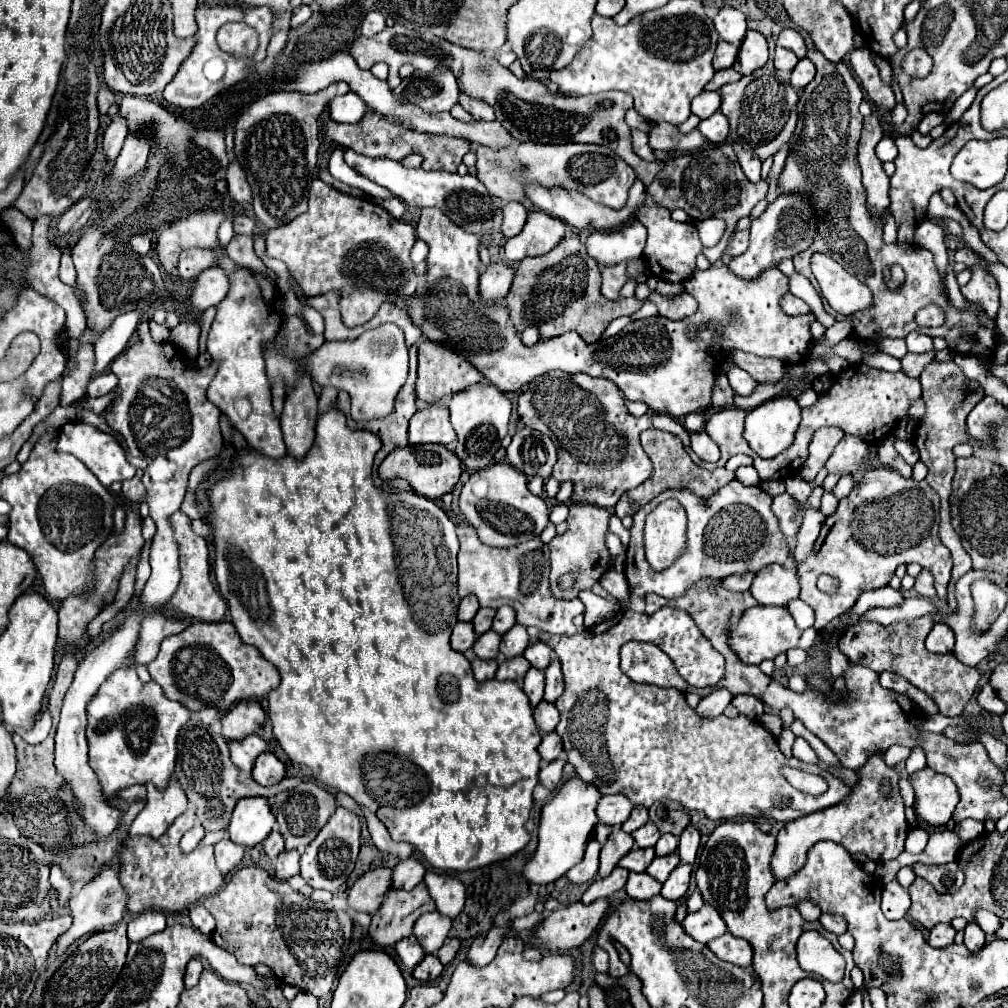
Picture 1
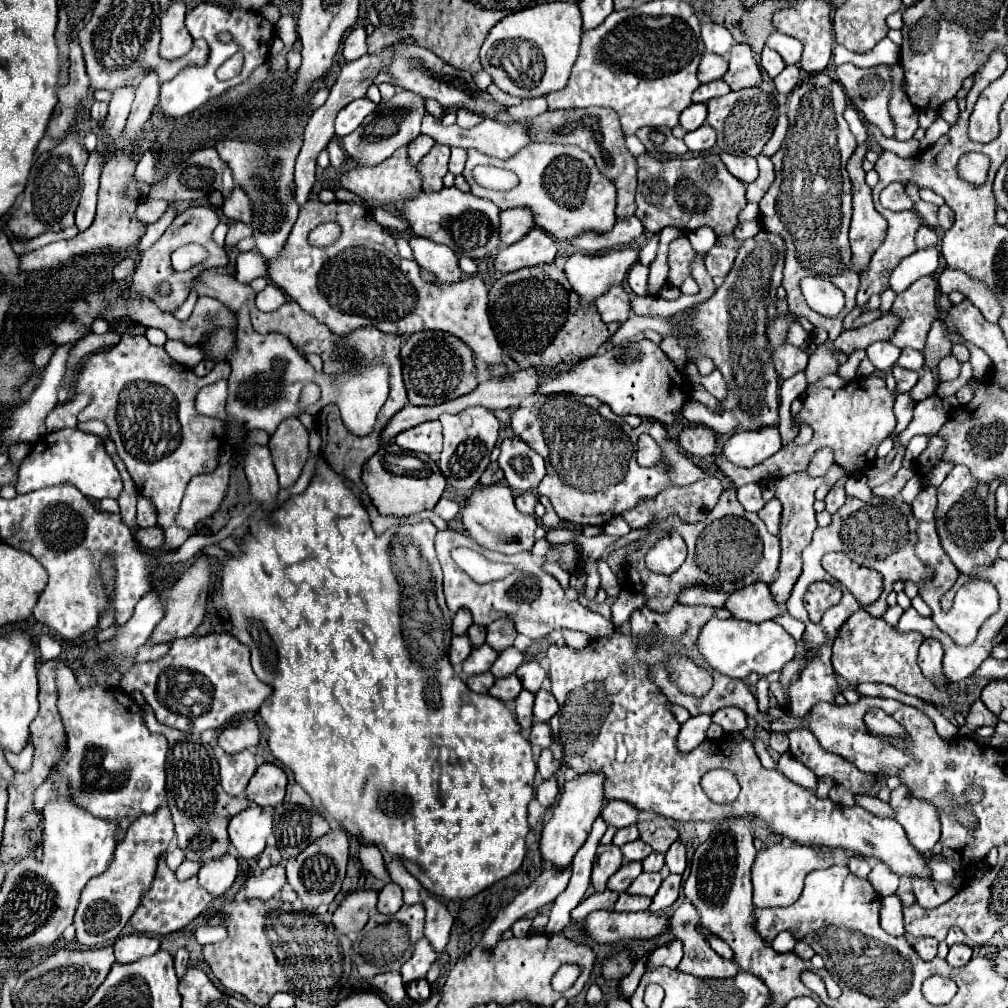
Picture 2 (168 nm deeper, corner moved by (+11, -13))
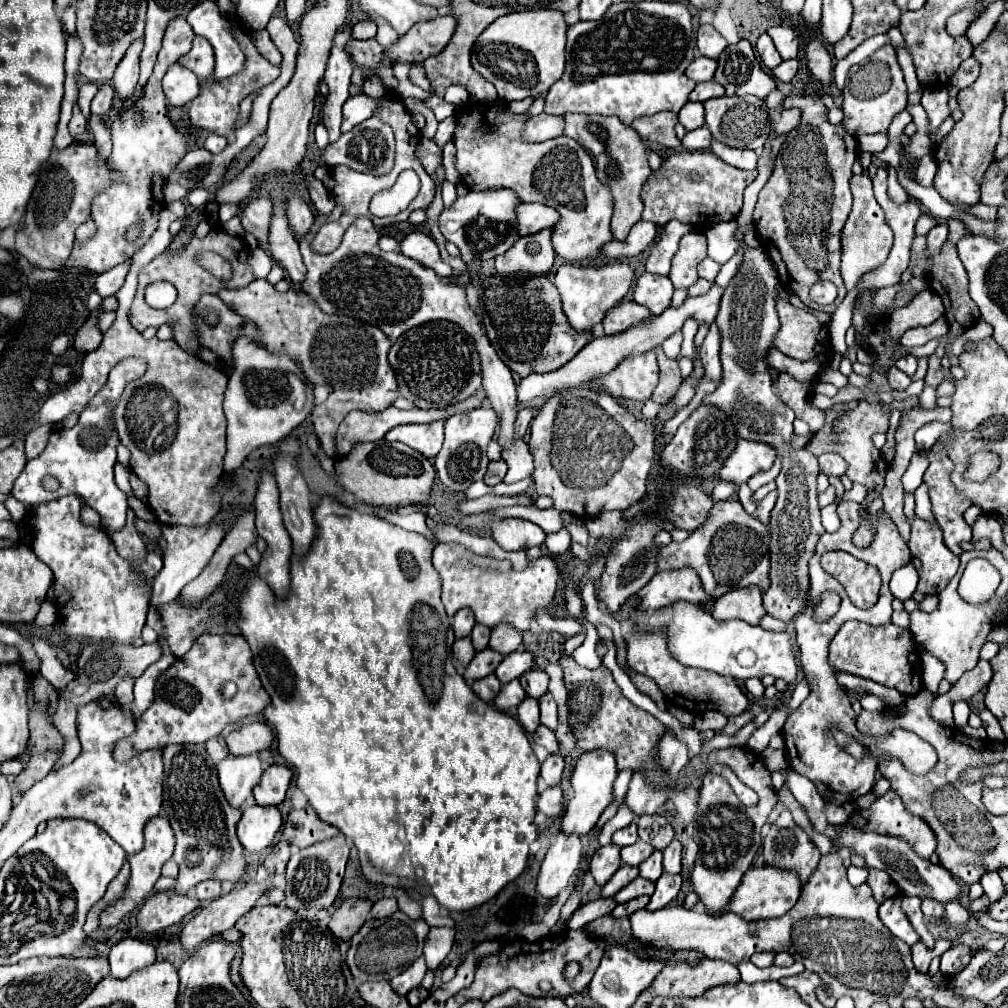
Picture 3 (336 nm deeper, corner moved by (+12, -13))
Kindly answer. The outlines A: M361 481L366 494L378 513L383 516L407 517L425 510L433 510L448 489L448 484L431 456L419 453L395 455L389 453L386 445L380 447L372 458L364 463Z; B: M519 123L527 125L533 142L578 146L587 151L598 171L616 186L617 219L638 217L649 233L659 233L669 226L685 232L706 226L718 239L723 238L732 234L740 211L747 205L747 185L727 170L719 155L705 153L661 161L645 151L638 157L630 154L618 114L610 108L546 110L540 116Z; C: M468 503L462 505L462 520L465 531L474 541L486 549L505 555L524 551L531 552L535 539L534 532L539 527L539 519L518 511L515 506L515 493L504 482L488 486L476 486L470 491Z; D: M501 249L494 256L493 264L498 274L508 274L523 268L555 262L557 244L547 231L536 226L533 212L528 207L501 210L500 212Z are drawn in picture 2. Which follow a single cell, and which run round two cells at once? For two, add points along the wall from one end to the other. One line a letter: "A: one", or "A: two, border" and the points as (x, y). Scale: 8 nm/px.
A: one
B: two, border (636, 157), (636, 186), (635, 215)
C: one
D: two, border (535, 225), (521, 239), (512, 244), (501, 246)

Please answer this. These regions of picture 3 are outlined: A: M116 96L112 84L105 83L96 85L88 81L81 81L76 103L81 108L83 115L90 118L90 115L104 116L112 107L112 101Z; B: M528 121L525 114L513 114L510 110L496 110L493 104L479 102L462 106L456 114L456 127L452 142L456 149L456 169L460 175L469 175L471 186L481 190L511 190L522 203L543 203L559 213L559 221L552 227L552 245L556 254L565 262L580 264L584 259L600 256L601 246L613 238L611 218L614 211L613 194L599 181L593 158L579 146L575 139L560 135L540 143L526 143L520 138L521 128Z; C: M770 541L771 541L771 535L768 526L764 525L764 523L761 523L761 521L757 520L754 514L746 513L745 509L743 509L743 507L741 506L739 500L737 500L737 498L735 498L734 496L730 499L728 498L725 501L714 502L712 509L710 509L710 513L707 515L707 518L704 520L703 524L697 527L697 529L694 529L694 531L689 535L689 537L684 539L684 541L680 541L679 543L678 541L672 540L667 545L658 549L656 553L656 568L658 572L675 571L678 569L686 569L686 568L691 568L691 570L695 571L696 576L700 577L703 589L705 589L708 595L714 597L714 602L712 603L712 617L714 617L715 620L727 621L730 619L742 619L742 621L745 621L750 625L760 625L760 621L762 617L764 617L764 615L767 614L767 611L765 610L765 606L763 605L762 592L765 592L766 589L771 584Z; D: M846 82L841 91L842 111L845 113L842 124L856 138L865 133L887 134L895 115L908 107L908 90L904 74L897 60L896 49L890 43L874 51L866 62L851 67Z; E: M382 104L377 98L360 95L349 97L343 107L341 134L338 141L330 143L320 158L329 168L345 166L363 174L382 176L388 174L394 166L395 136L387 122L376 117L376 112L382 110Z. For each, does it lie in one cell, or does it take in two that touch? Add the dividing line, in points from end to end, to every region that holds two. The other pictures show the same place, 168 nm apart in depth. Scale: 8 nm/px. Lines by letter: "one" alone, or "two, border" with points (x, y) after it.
A: two, border (99, 85), (89, 103), (89, 110), (92, 113)
B: one
C: two, border (762, 591), (754, 584), (751, 584), (735, 588), (714, 599)
D: one
E: two, border (375, 116), (359, 122), (342, 134)

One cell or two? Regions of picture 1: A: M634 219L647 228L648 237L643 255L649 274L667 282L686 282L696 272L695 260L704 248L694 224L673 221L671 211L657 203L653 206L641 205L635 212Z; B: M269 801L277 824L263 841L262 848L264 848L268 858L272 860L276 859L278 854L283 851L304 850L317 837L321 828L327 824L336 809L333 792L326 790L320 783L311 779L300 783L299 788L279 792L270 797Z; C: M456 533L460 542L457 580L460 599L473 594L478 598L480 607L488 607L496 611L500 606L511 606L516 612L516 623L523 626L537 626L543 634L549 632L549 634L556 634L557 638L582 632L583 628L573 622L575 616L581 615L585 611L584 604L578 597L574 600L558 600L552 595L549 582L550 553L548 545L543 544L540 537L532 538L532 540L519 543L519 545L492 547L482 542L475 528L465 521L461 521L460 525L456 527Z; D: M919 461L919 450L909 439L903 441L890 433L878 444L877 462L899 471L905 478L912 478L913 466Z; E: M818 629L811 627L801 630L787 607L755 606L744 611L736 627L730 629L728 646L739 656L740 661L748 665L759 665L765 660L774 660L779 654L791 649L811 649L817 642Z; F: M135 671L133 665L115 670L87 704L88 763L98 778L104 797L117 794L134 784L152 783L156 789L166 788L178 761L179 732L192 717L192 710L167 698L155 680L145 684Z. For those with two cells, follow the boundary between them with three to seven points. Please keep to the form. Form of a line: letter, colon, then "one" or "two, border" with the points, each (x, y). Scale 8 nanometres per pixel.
A: one
B: two, border (277, 824), (279, 833), (283, 838), (284, 850)
C: one
D: two, border (896, 438), (893, 443), (896, 451), (912, 467)
E: one
F: one

